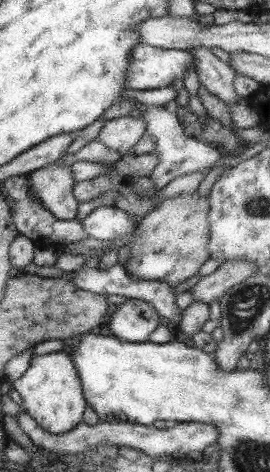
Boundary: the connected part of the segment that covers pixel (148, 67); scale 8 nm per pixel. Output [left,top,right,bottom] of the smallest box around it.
[125,41,195,91]

